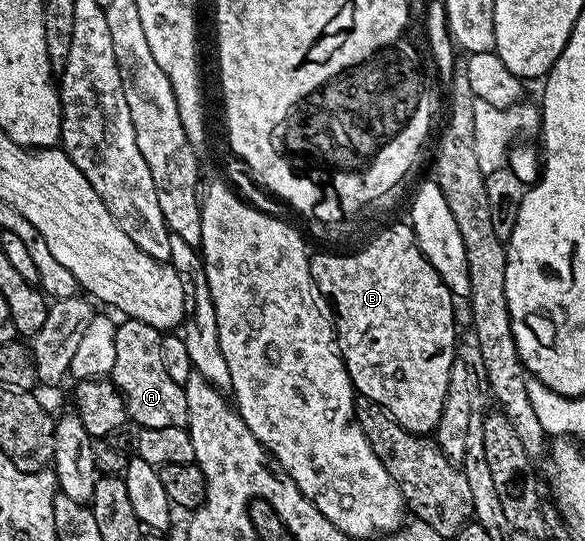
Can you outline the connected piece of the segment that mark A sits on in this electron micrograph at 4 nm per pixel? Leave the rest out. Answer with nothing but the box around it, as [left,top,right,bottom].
[109,318,187,427]

